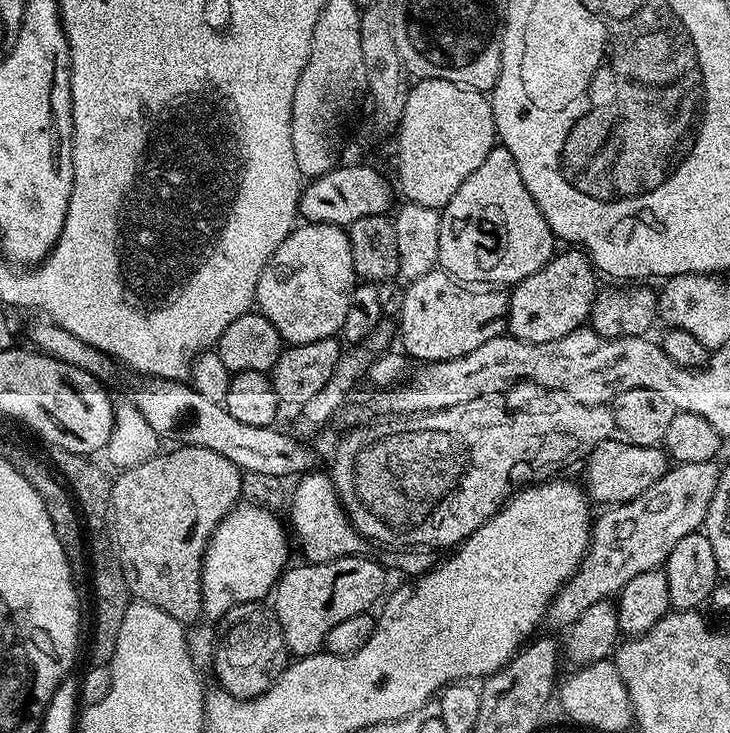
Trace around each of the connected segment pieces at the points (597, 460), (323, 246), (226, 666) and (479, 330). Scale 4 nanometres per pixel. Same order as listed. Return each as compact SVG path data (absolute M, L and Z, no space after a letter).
M613 438L597 446L586 457L584 466L582 484L589 497L595 503L597 500L600 506L611 506L625 504L650 486L654 486L654 482L658 482L658 478L662 478L668 472L670 457L663 447L647 448L629 444L620 438Z
M301 223L274 250L256 287L255 307L289 345L336 336L346 322L350 294L358 277L350 254L350 238L338 224Z
M255 600L234 606L219 617L218 624L210 665L211 671L216 671L215 683L234 698L253 700L265 692L290 663L282 626L267 603Z
M443 270L422 274L404 289L398 317L399 343L404 343L403 351L416 362L453 360L470 354L482 342L501 335L502 321L508 315L508 298L504 290L473 290Z

